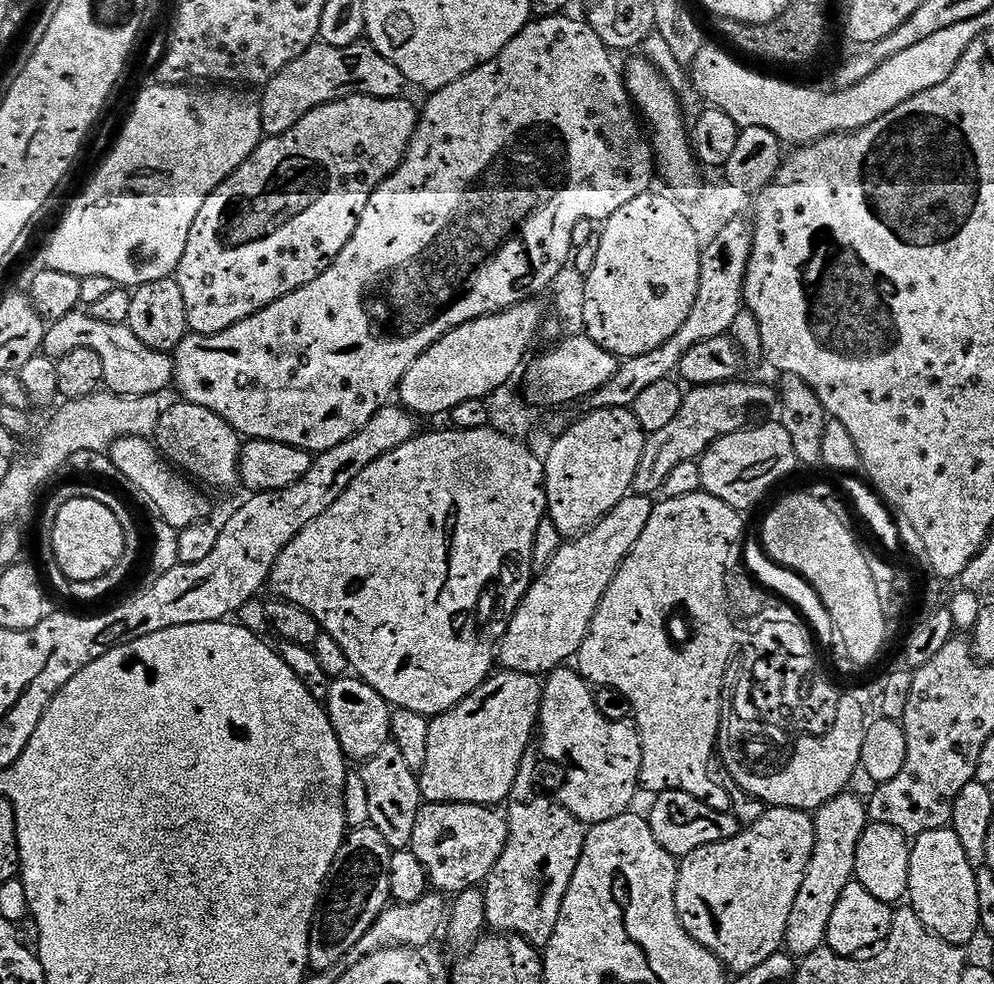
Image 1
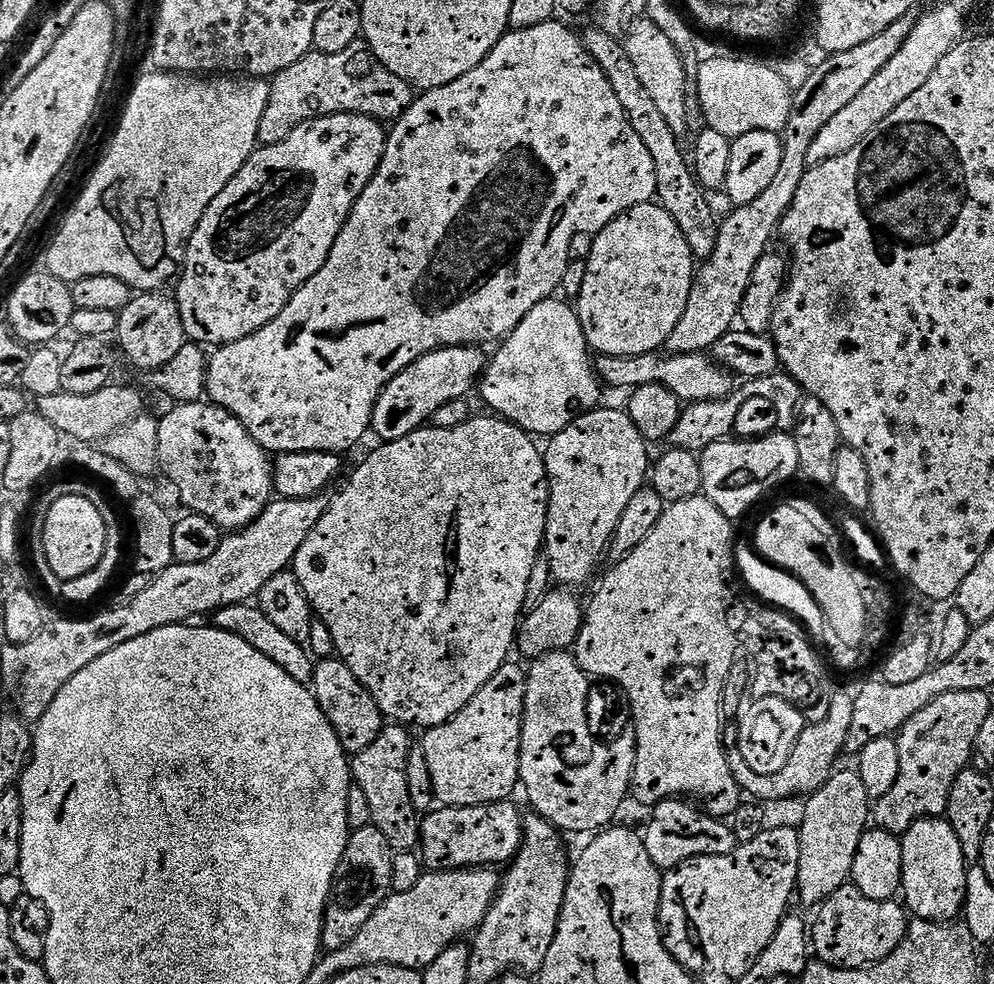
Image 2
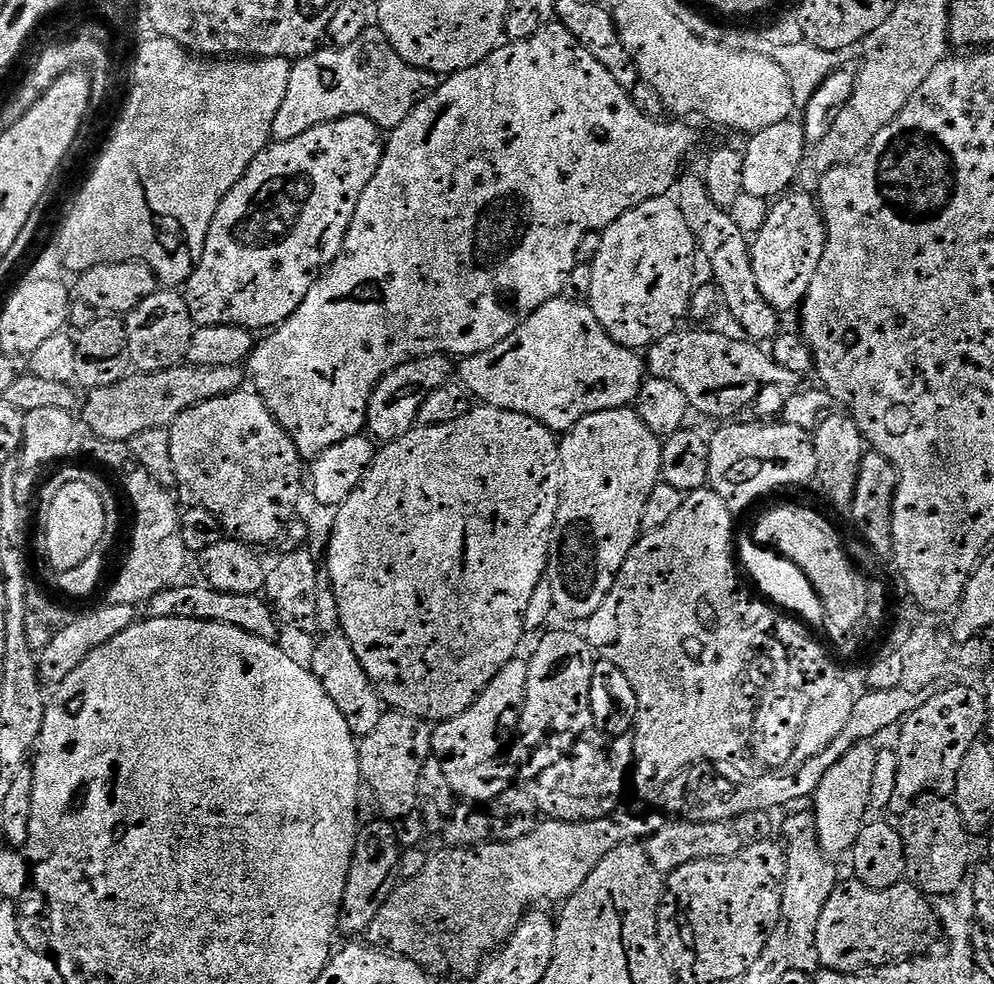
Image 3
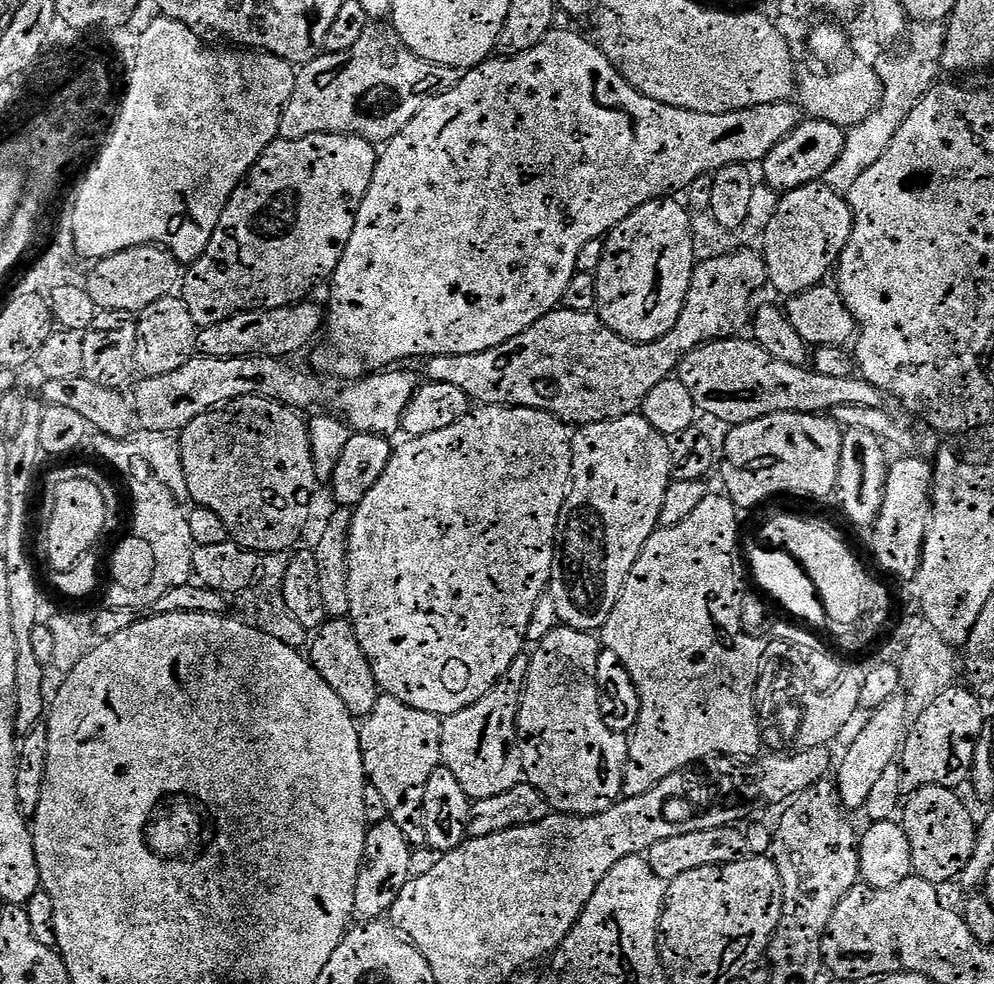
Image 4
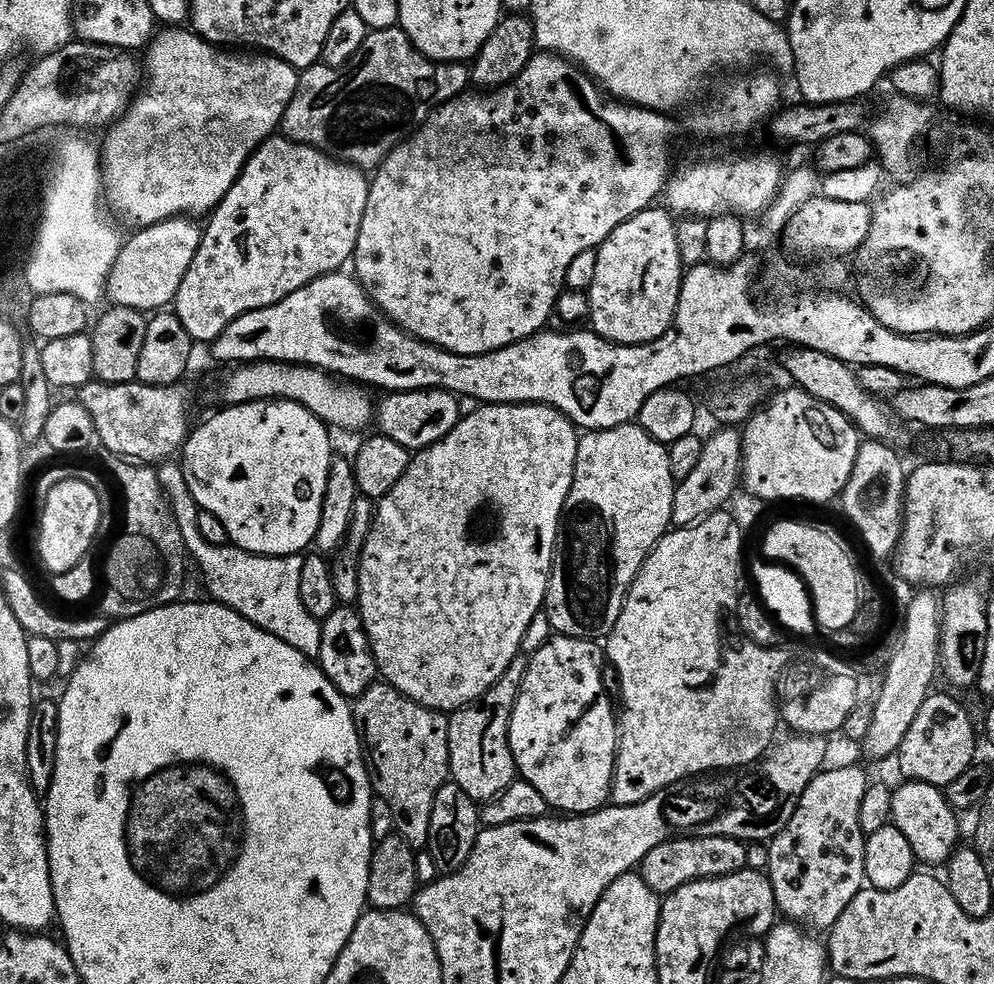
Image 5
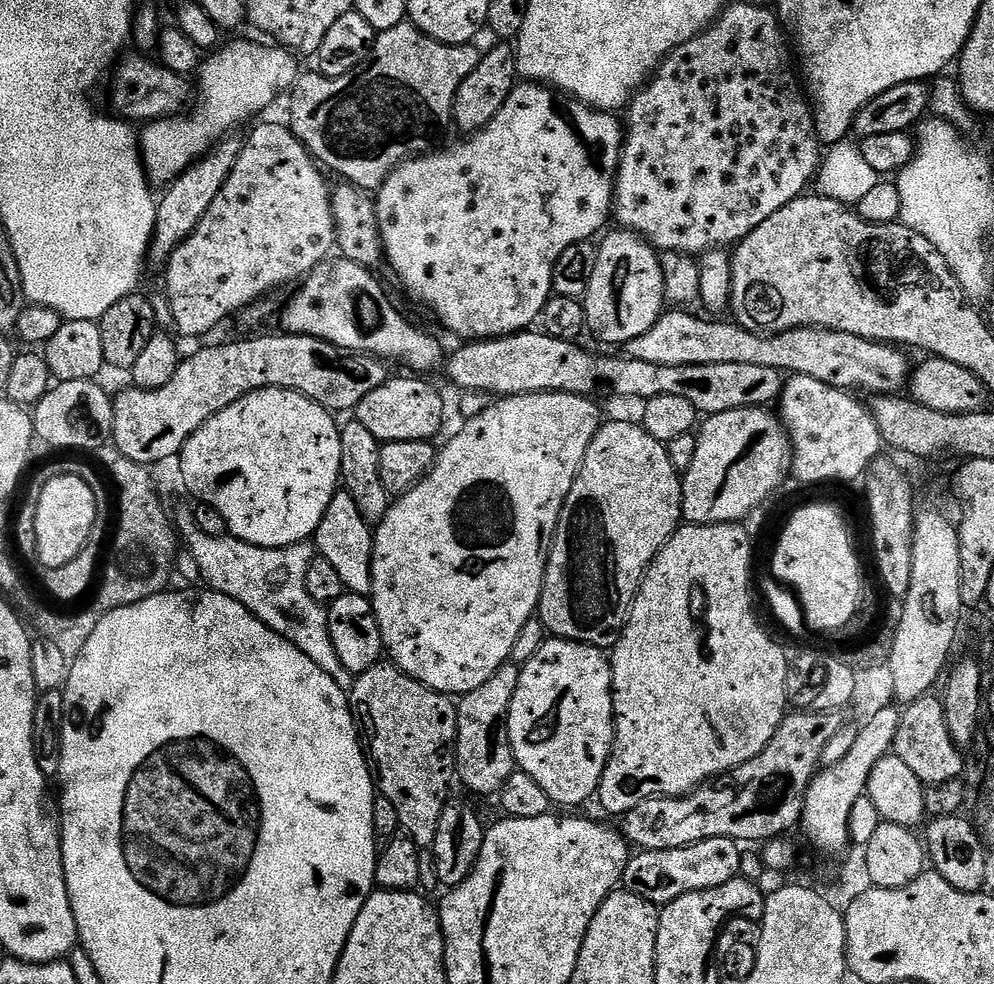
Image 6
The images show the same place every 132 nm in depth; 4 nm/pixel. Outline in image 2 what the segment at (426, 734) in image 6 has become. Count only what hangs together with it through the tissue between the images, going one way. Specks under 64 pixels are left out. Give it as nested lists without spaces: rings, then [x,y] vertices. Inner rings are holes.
[[[395,722],[389,723],[378,734],[378,738],[366,750],[351,757],[353,781],[364,791],[368,799],[368,808],[372,811],[371,823],[382,834],[386,834],[388,844],[394,850],[412,850],[420,842],[421,813],[417,812],[410,798],[408,781],[408,759],[414,747],[414,741],[407,727]]]

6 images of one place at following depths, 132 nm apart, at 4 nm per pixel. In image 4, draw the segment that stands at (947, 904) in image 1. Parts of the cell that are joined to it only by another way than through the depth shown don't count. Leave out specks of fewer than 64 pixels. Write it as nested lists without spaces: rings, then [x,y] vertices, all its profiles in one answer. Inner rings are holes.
[[[926,786],[920,788],[917,792],[911,793],[902,804],[902,816],[904,812],[902,827],[906,838],[910,842],[912,871],[915,875],[921,876],[926,882],[937,886],[944,886],[947,880],[955,881],[974,852],[978,820],[977,817],[972,817],[971,810],[964,805],[964,800],[959,796],[960,794],[959,791],[951,788]]]

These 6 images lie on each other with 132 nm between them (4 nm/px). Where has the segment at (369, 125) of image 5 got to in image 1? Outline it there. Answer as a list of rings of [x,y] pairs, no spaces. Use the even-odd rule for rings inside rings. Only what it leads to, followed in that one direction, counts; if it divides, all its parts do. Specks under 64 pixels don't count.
[[[317,42],[307,48],[294,62],[287,64],[274,79],[263,85],[264,96],[259,97],[260,117],[262,118],[262,130],[265,137],[281,136],[286,134],[306,114],[310,114],[323,104],[332,104],[335,100],[345,100],[347,96],[373,96],[379,100],[394,100],[401,95],[406,88],[404,75],[398,70],[398,66],[391,64],[378,50],[367,42],[351,44],[350,46],[330,46],[323,42]]]

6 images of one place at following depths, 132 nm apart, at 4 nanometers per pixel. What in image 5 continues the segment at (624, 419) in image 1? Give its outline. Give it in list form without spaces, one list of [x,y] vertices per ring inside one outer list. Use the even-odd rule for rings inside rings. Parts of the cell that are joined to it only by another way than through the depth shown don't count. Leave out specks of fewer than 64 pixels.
[[[629,422],[619,424],[613,428],[598,428],[588,430],[580,436],[578,446],[578,458],[576,459],[576,469],[574,470],[574,482],[570,494],[564,503],[564,512],[560,516],[560,534],[556,546],[556,553],[552,559],[552,576],[548,579],[548,593],[544,599],[543,611],[548,613],[548,621],[553,633],[561,636],[573,636],[579,640],[592,640],[596,636],[603,637],[620,617],[620,607],[624,603],[624,598],[628,594],[628,589],[636,580],[636,575],[640,573],[640,568],[652,553],[658,541],[664,537],[664,533],[673,527],[672,506],[674,504],[674,494],[678,481],[672,476],[671,458],[669,449],[665,445],[659,444],[646,430],[640,427],[639,423]]]

